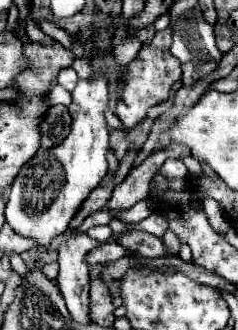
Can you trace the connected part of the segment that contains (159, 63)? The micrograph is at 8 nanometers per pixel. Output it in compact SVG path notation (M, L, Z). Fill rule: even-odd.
M159 31L151 39L149 45L143 45L137 57L125 67L123 75L123 91L121 91L121 101L115 107L115 115L121 119L125 127L135 127L145 119L145 111L153 105L159 105L161 101L169 99L169 91L175 81L181 79L181 65L179 61L171 55L171 31Z

